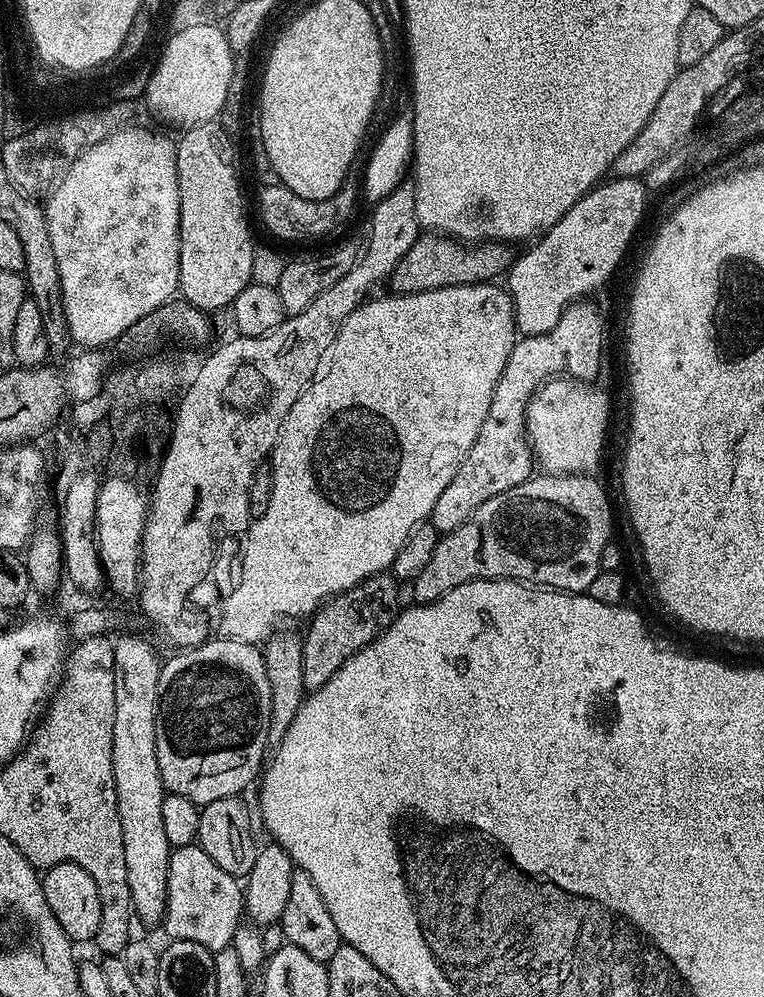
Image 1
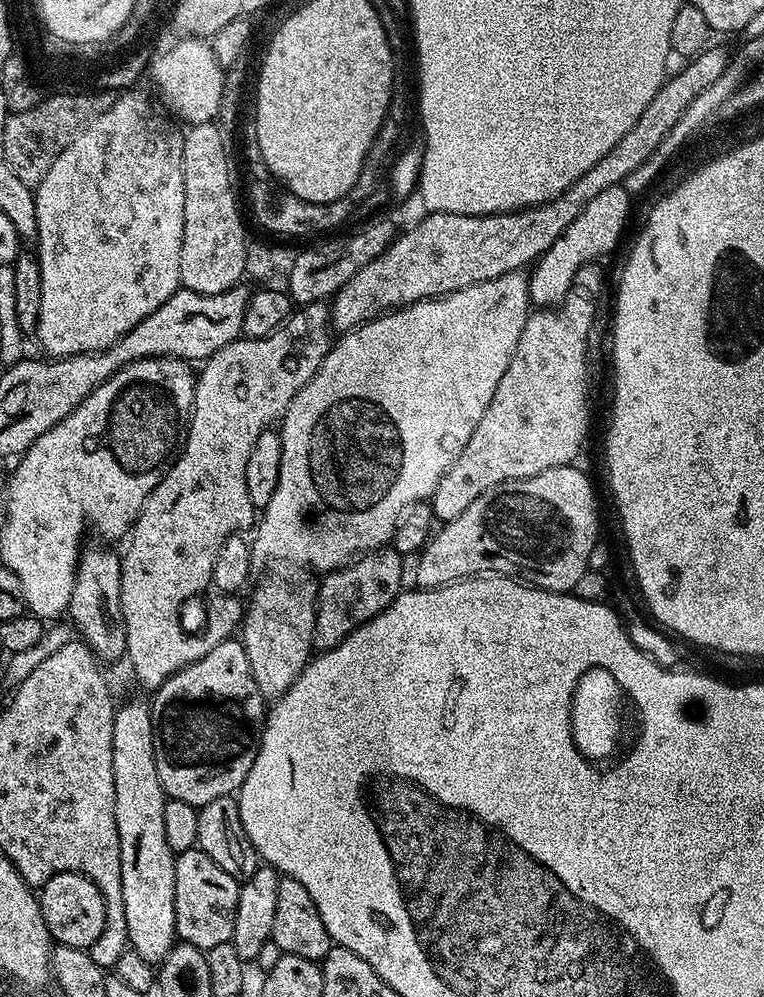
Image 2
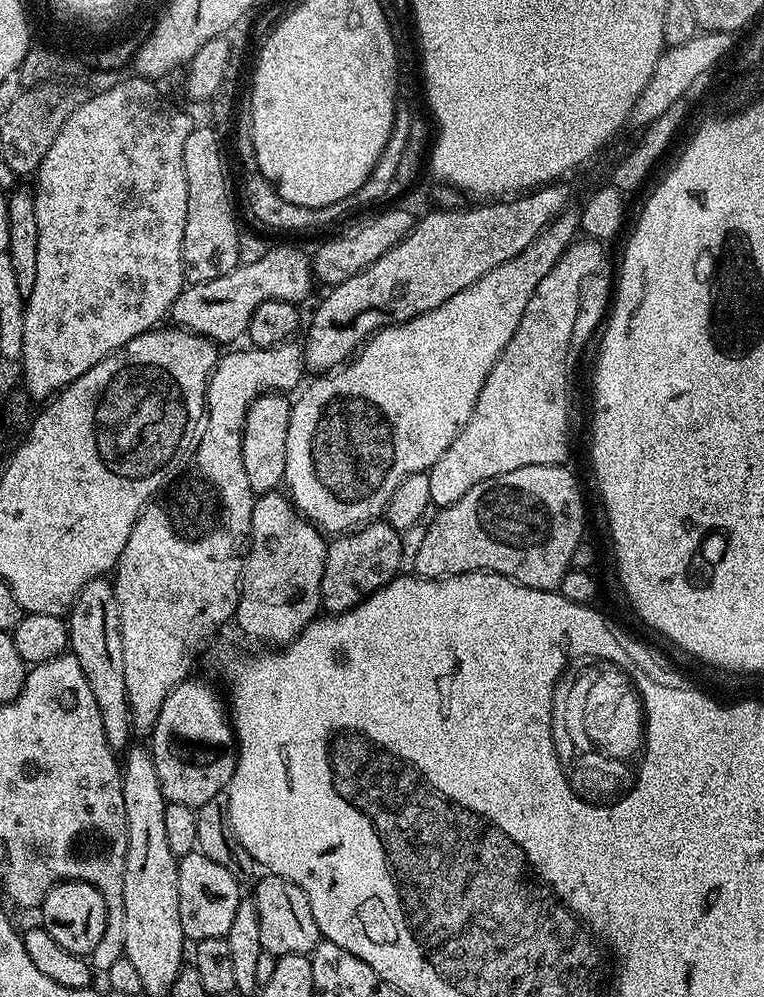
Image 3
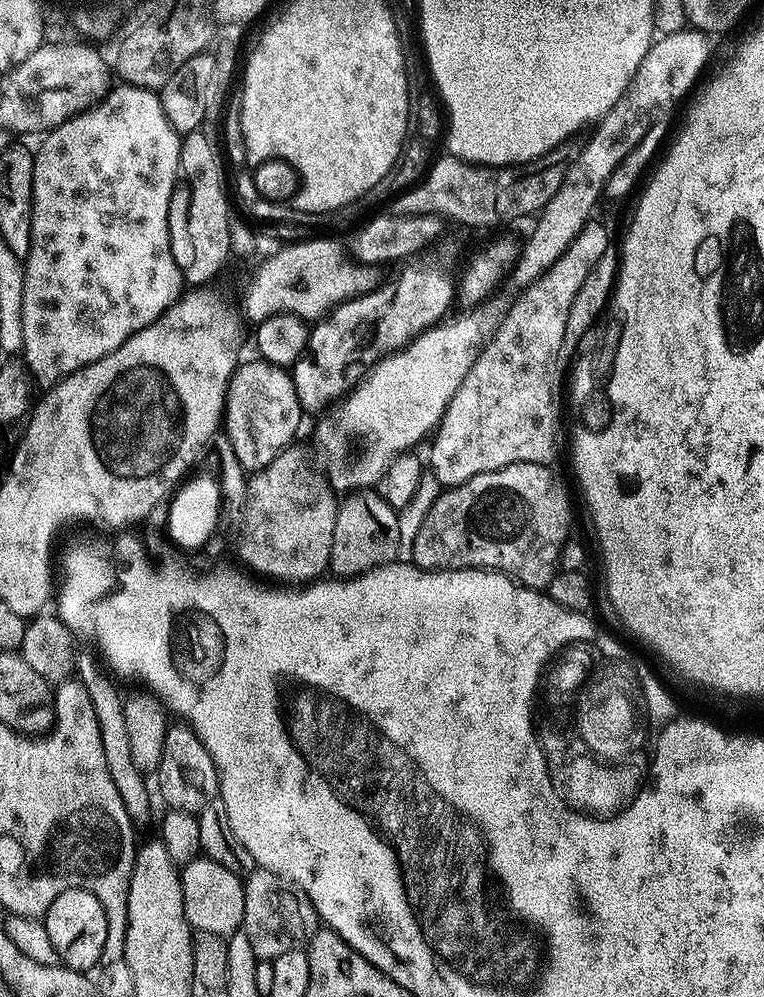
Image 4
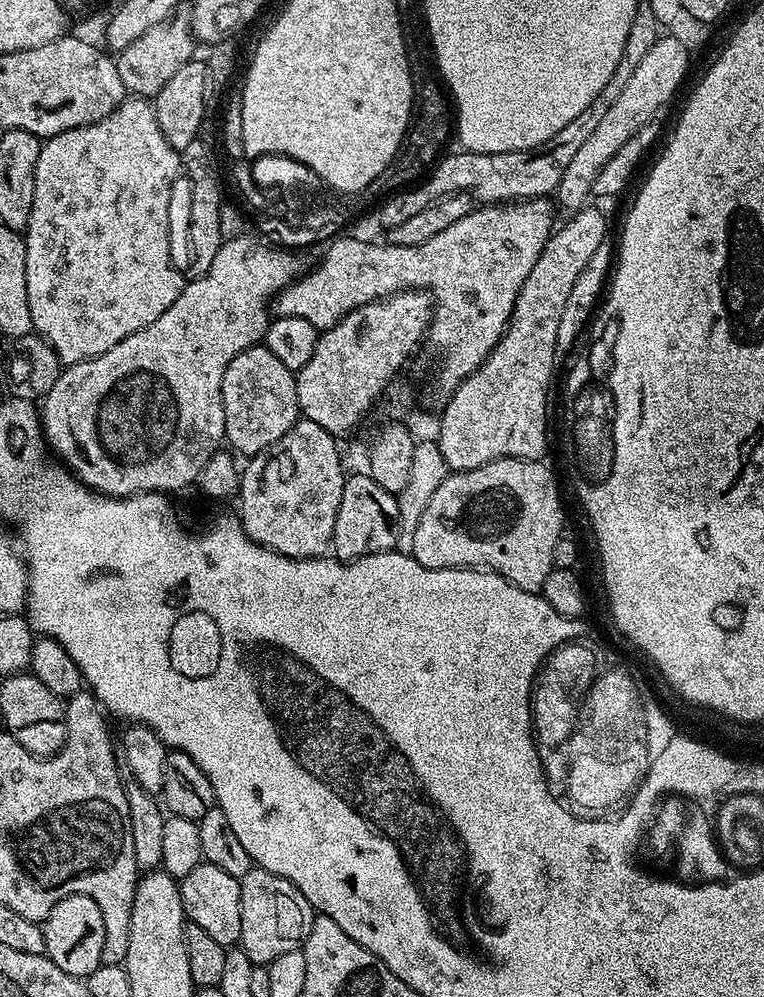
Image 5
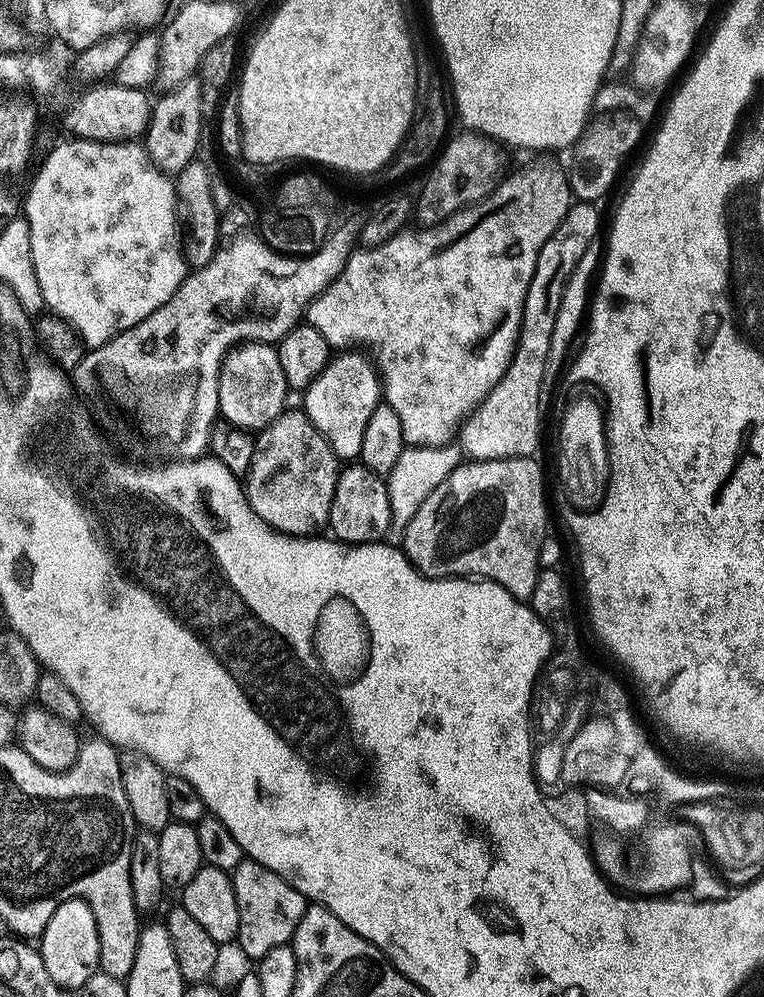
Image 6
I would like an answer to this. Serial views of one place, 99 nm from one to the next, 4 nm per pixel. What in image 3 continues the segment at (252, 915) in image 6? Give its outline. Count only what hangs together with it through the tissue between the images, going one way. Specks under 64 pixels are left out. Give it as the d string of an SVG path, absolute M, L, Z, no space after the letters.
M271 874L261 875L255 884L254 899L258 910L261 949L274 957L286 954L298 954L299 956L311 954L322 937L318 930L318 922L314 922L314 914L310 910L310 902L304 891L294 886L294 882Z

